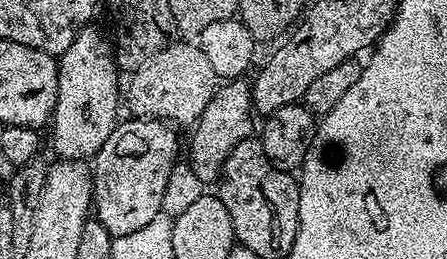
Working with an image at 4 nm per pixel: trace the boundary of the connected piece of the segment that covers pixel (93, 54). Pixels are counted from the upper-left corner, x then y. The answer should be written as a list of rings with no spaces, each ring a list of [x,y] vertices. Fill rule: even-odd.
[[[94,27],[82,28],[77,38],[63,51],[57,66],[57,102],[53,108],[51,130],[53,149],[61,159],[92,159],[107,143],[107,135],[119,123],[117,117],[117,72],[115,49]]]

